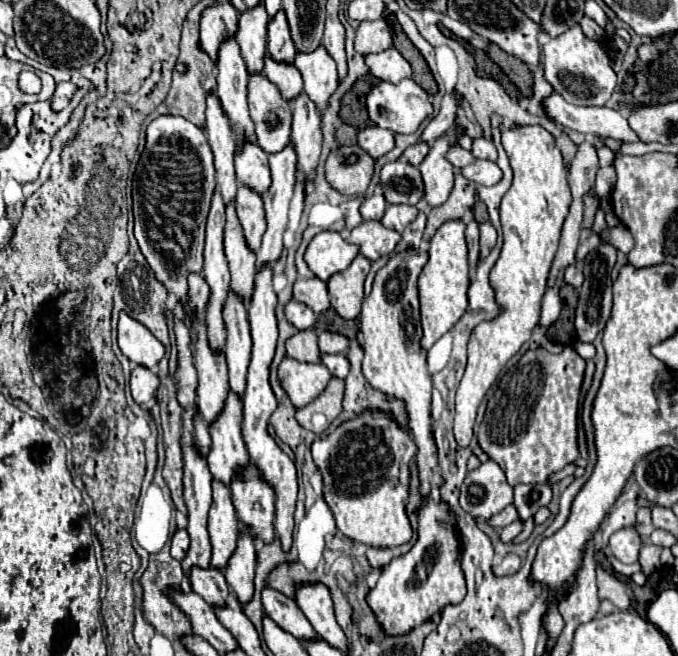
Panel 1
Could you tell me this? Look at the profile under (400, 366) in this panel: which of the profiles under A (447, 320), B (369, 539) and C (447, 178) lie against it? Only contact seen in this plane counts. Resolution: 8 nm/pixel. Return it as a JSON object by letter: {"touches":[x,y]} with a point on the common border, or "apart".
{"A":{"touches":[418,304]},"B":{"touches":[415,444]},"C":"apart"}

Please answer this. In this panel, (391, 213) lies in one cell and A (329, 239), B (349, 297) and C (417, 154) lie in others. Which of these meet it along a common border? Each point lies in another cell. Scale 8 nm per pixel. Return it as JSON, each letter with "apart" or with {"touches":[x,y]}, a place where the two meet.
{"A":"apart","B":"apart","C":"apart"}

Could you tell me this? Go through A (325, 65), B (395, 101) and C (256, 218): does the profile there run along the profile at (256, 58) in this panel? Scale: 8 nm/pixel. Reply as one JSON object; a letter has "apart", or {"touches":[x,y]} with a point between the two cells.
{"A":"apart","B":"apart","C":"apart"}

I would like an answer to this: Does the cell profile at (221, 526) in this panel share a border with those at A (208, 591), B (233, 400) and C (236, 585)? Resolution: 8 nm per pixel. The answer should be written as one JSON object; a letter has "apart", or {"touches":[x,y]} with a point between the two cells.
{"A":{"touches":[215,567]},"B":{"touches":[221,481]},"C":{"touches":[235,547]}}

